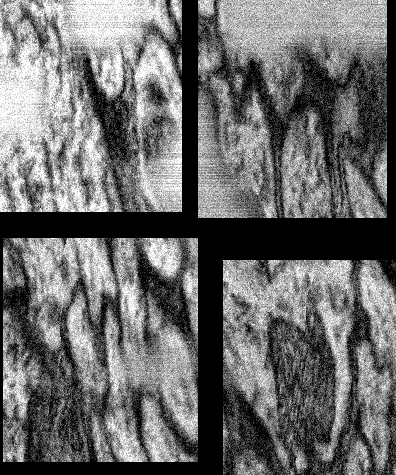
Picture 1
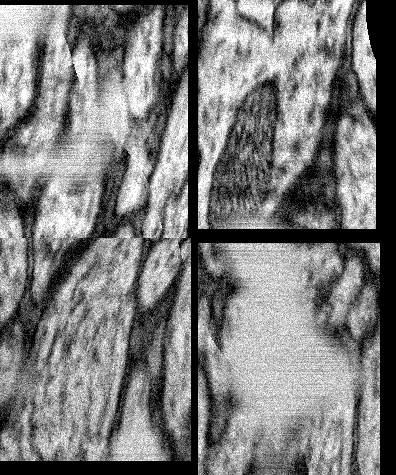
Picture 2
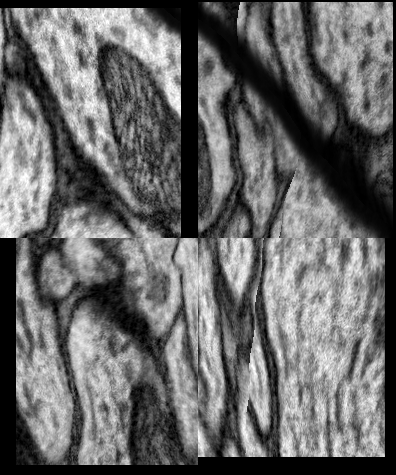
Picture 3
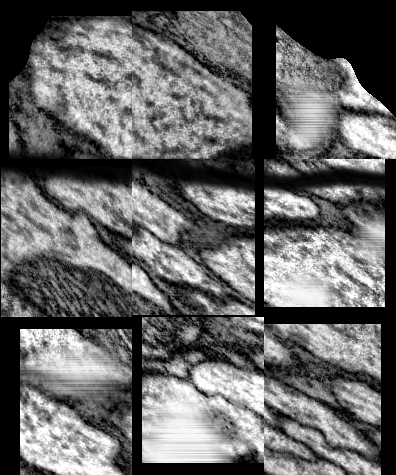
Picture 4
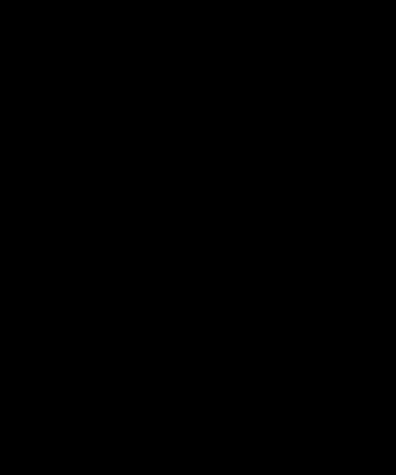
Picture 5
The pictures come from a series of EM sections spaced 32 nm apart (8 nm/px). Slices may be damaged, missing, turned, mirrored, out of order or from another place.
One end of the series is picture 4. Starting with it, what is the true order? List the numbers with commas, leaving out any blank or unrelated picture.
4, 3, 2, 1

